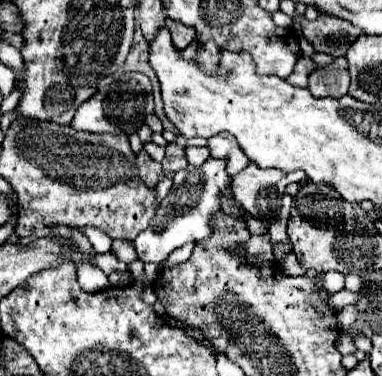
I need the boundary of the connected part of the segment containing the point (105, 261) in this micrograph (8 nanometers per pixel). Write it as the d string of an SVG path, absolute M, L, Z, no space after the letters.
M113 252L109 254L97 254L95 256L95 266L99 266L107 276L113 274L113 272L127 272L127 264L121 262Z

